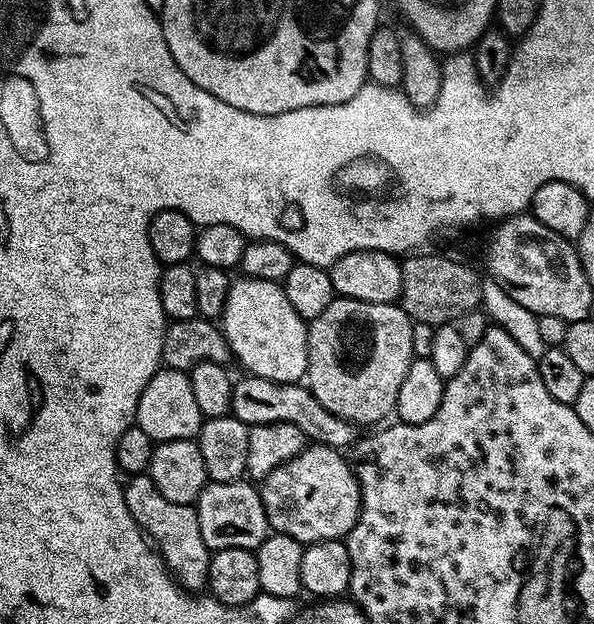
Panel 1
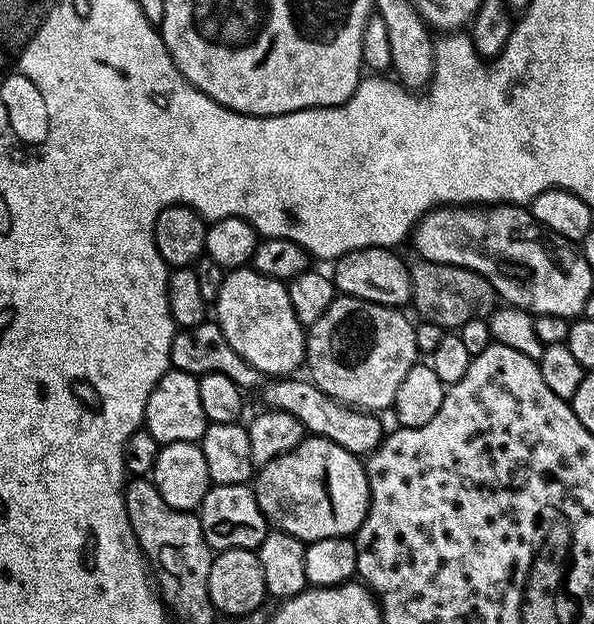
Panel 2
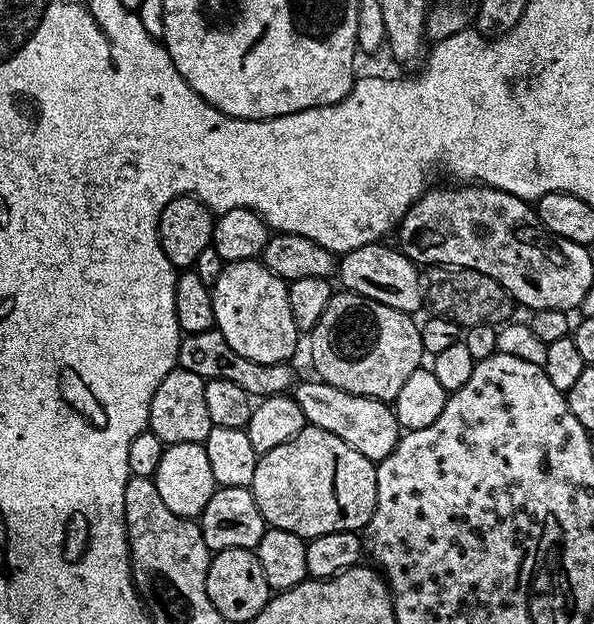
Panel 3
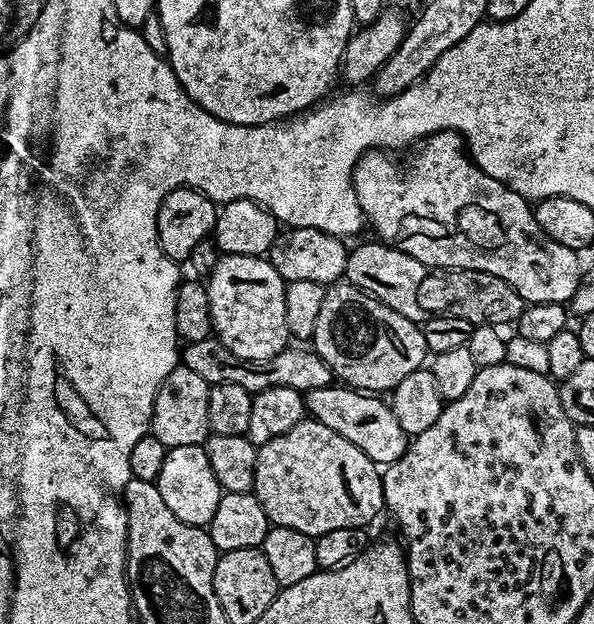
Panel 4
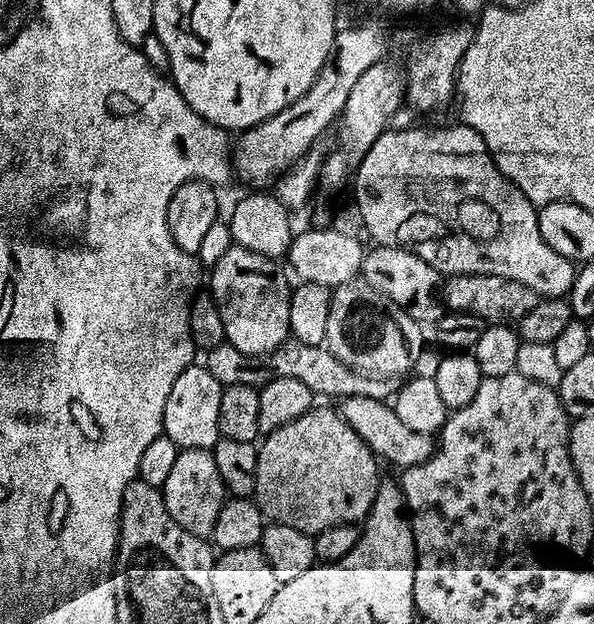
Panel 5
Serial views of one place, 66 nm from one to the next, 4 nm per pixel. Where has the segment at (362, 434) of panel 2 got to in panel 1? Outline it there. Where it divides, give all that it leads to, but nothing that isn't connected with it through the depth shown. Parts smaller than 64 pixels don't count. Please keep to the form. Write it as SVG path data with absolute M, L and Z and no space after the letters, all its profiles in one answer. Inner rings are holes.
M244 374L232 385L232 411L244 424L273 424L274 422L290 422L302 430L302 434L312 442L325 444L328 448L337 450L347 449L358 439L357 425L340 416L330 414L318 398L303 383L283 384L274 382L270 378L262 378L251 374Z

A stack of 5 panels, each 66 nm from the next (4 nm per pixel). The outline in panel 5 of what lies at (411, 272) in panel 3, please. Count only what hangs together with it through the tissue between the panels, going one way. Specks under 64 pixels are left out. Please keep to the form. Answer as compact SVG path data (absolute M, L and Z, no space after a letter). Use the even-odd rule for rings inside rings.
M372 246L365 251L362 278L370 286L374 286L390 302L402 306L410 318L414 318L421 326L435 325L446 314L445 305L438 295L438 285L441 283L441 273L435 272L430 265L418 258L405 248L385 248L383 246Z

